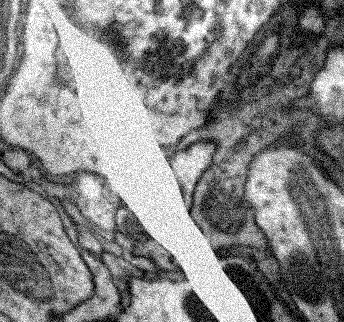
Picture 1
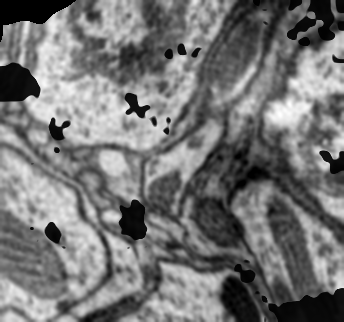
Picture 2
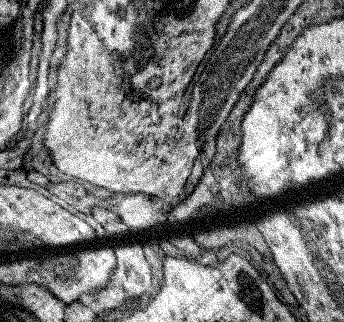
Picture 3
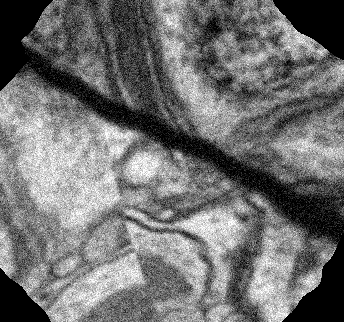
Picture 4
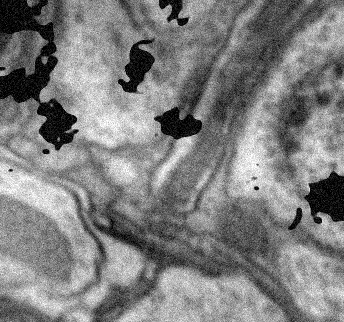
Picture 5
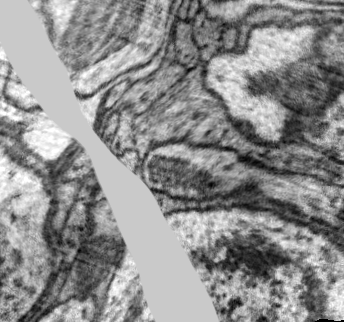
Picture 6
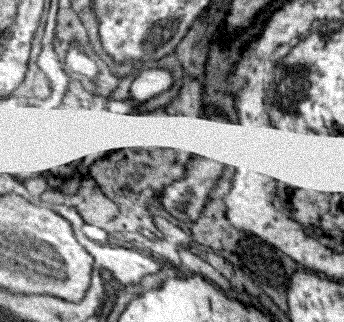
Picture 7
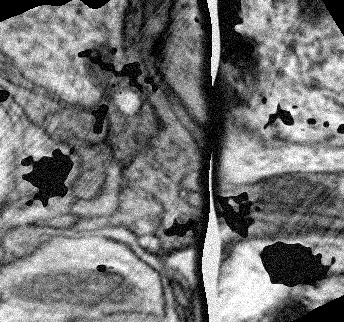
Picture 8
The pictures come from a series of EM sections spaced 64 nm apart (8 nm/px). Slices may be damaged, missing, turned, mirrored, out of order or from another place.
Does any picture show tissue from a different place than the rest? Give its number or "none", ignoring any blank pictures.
none

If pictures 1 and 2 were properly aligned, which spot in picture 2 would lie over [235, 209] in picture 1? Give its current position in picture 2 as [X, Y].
[219, 221]

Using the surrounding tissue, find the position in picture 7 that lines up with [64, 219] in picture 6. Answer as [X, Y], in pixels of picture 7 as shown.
[211, 272]

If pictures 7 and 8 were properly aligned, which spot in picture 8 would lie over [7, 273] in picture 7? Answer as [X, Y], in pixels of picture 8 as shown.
[72, 314]

